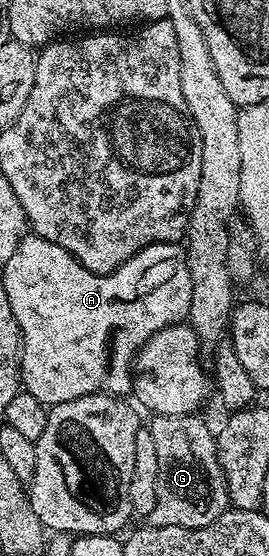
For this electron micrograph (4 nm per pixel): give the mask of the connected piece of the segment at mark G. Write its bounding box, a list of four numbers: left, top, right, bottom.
[145,415,229,529]

